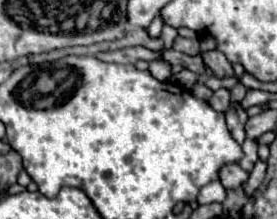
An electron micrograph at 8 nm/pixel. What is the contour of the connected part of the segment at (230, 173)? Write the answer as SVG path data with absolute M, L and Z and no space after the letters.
M236 163L226 165L226 167L220 171L220 181L222 181L222 185L224 185L226 189L236 189L236 187L240 187L246 179L248 179L248 173L246 173L240 165L236 165Z

